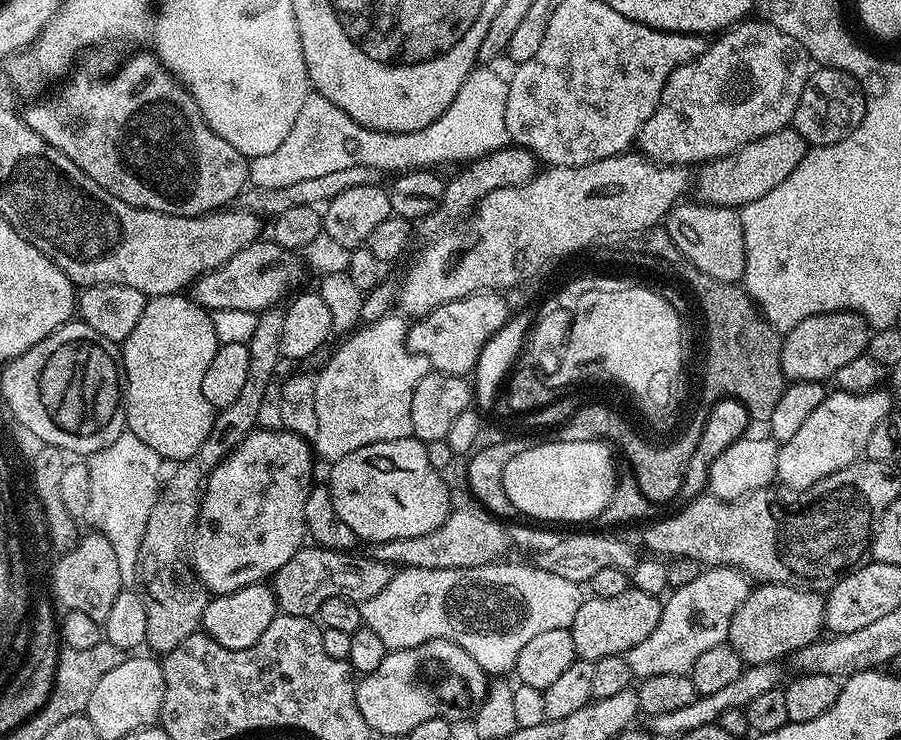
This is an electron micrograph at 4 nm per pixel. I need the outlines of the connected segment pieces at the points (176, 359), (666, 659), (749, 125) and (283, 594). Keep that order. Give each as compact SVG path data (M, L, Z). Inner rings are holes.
M184 294L174 296L154 296L145 303L142 310L142 318L138 318L138 326L134 326L134 330L130 330L130 334L124 340L122 345L122 376L126 381L124 384L124 411L126 413L127 431L137 435L142 442L146 442L148 446L159 454L164 462L179 462L190 458L198 450L198 446L202 446L202 442L206 442L206 434L210 434L210 426L212 425L212 417L214 409L210 406L210 402L206 402L206 398L202 394L202 378L206 374L206 369L210 367L210 362L214 358L218 341L214 334L214 322L207 308L201 308L195 300Z
M708 566L694 582L667 593L660 609L658 626L634 650L626 653L633 677L637 681L654 678L654 674L688 674L700 655L713 646L725 643L730 620L750 591L749 577L739 568Z
M753 18L745 19L743 22L734 24L731 28L719 33L719 35L713 39L716 41L714 41L713 44L711 41L697 60L692 60L689 64L678 66L670 74L670 78L664 87L664 92L660 96L658 106L654 110L654 114L650 114L650 118L642 126L638 137L639 151L647 156L649 160L654 160L657 164L693 166L692 164L697 163L696 165L699 165L701 162L716 160L719 156L729 156L731 152L738 151L742 146L746 146L758 138L766 138L766 134L774 134L778 130L782 130L791 125L792 115L798 106L798 98L802 98L802 90L808 81L810 71L809 54L802 46L802 42L790 38L790 34L782 34L782 30L778 30L773 24L769 24L763 19L752 19Z
M319 546L300 548L294 558L290 558L290 562L271 577L270 587L276 595L277 609L285 616L315 617L326 598L345 596L347 600L363 602L374 598L378 590L386 590L394 575L393 565L383 564L367 555L352 555L356 554L335 552Z

